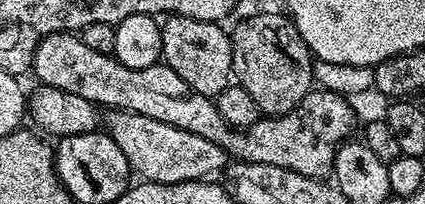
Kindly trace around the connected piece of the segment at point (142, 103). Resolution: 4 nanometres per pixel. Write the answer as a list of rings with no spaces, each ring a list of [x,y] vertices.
[[[60,31],[54,35],[48,35],[45,40],[35,49],[35,57],[31,68],[32,74],[37,74],[37,83],[42,87],[54,87],[67,93],[75,93],[94,105],[100,105],[102,108],[109,107],[113,111],[132,111],[135,115],[151,117],[155,121],[163,121],[183,129],[187,133],[195,133],[207,141],[215,141],[225,150],[226,156],[242,163],[266,163],[275,165],[279,169],[291,169],[308,179],[324,180],[333,174],[333,162],[337,156],[337,150],[341,144],[350,138],[353,131],[353,111],[349,108],[350,100],[344,95],[337,95],[333,91],[324,89],[314,89],[309,92],[307,97],[291,113],[286,115],[270,115],[261,117],[257,123],[251,125],[245,130],[234,130],[227,121],[220,116],[216,102],[208,95],[200,95],[194,91],[188,90],[175,73],[163,61],[151,65],[147,69],[127,69],[119,60],[112,55],[95,53],[95,49],[83,45],[80,34]]]

